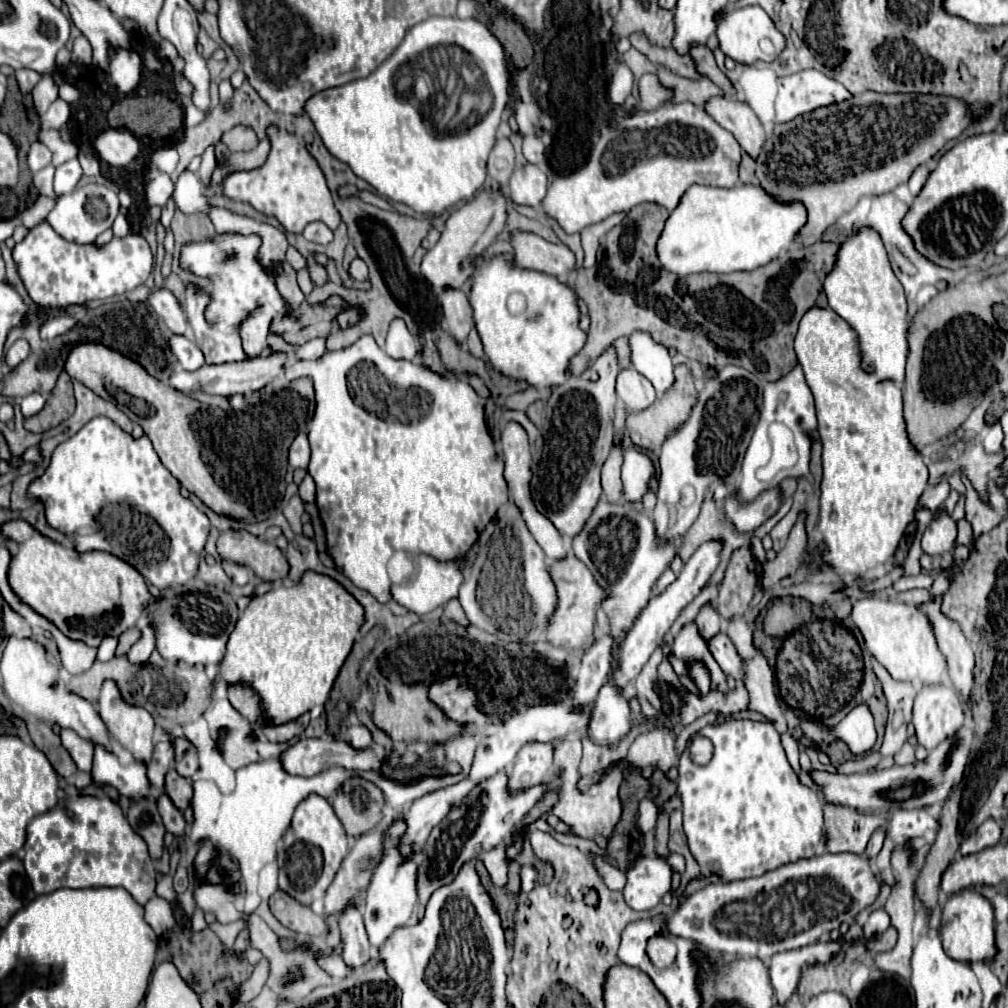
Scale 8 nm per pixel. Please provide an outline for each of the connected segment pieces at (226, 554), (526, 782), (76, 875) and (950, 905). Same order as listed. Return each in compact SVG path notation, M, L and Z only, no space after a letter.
M226 531L218 539L218 555L224 561L248 565L262 581L284 579L290 565L276 545L268 545L248 531Z
M532 741L526 743L514 761L514 765L508 769L508 793L516 795L524 789L530 789L534 785L544 783L546 775L552 769L554 759L554 743L542 743Z
M108 797L64 799L54 809L36 815L28 823L24 851L24 867L36 895L64 887L124 887L138 905L146 905L154 897L156 871L146 843L132 831L120 805Z
M964 889L958 895L950 895L942 909L942 925L940 925L942 945L948 957L956 961L990 961L998 953L996 949L996 933L994 933L994 909L992 903L982 897L976 889Z

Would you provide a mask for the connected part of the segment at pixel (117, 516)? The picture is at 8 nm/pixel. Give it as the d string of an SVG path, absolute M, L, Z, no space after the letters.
M94 417L74 437L60 443L46 473L30 485L28 493L44 501L48 523L72 537L78 551L108 551L138 569L146 583L158 589L186 583L198 571L200 553L210 531L208 517L180 495L178 479L166 471L152 441L146 435L132 439L108 417Z

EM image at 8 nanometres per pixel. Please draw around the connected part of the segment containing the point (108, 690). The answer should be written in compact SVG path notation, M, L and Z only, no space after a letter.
M106 681L102 685L98 715L102 717L114 741L128 749L134 759L142 763L148 763L152 759L154 719L150 717L150 713L146 713L146 709L126 705L120 697L118 687L112 681Z

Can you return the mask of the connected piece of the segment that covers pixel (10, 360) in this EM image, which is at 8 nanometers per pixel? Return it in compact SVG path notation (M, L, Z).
M14 341L12 347L6 351L6 365L8 367L16 367L20 365L30 353L30 345L24 343L24 341Z

